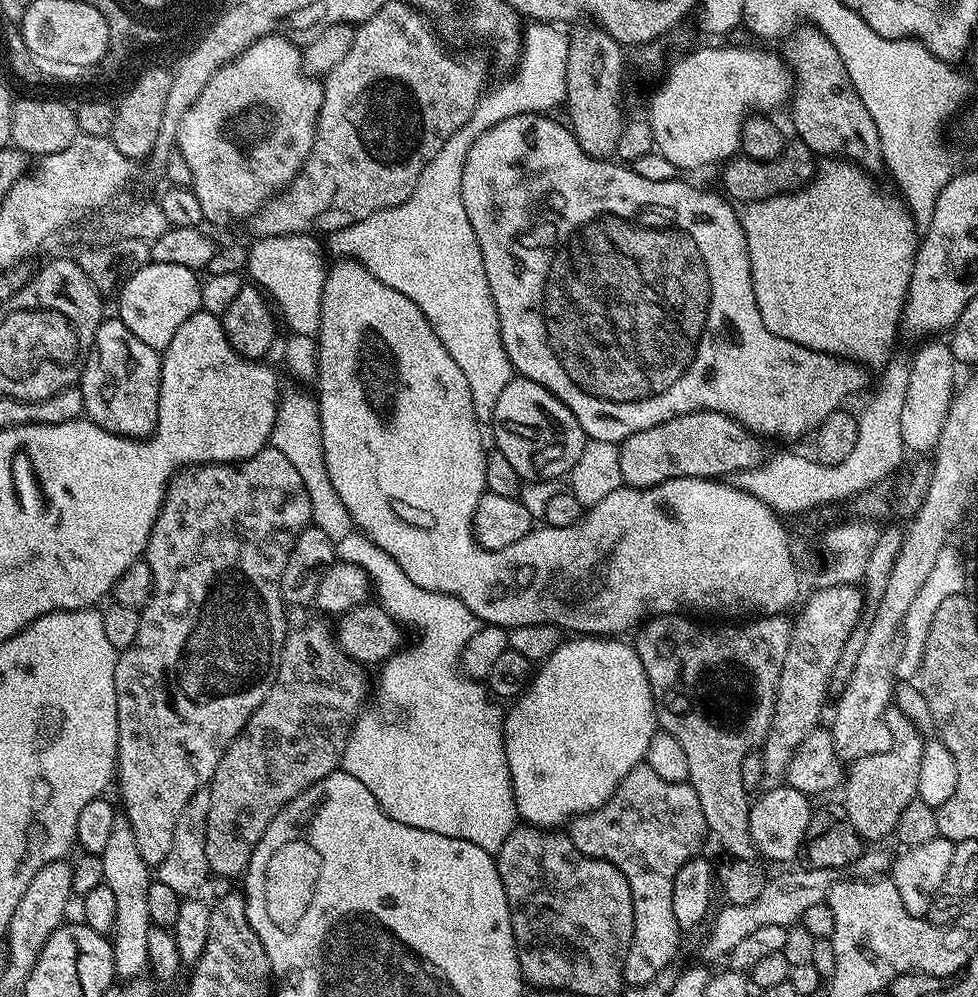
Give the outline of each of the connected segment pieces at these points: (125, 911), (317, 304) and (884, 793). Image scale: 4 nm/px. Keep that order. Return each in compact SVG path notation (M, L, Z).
M117 815L114 830L108 839L106 850L102 850L102 874L106 886L114 893L115 917L114 930L110 933L116 975L121 981L132 980L135 976L145 975L149 967L147 956L147 932L151 930L152 919L146 906L146 890L150 890L154 876L150 865L142 862L138 854L138 842L134 842L134 830L124 815Z
M311 235L261 236L253 239L253 244L248 248L246 272L271 297L282 320L284 315L284 320L293 333L315 337L320 330L324 276L312 276L312 263L316 260L315 254L312 253L316 244L312 240L315 239Z
M889 706L884 711L884 721L890 730L892 745L890 750L882 754L866 754L866 758L858 758L847 765L846 775L842 781L842 803L846 814L850 818L850 826L860 835L861 840L884 840L891 837L896 830L896 823L902 818L902 810L910 806L910 802L917 799L918 778L922 770L922 750L924 749L925 737L920 737L921 729L905 712L895 706Z

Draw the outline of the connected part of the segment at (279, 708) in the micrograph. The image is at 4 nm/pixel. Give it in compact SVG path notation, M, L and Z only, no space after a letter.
M308 624L305 628L293 627L288 635L285 636L278 674L276 675L274 686L270 686L270 694L266 694L262 706L258 706L258 710L254 710L254 714L250 714L248 725L237 734L232 745L226 750L226 754L222 754L222 762L218 762L218 770L214 774L211 784L207 785L208 793L210 794L210 814L206 818L206 862L208 863L208 871L213 877L243 877L244 871L248 869L250 858L254 854L254 850L258 846L266 826L270 826L272 819L289 802L294 798L298 798L298 794L302 794L314 782L326 778L331 772L337 771L341 767L344 759L344 748L348 744L348 735L352 732L352 726L356 723L357 716L360 715L370 696L370 676L367 676L364 672L367 672L365 665L358 663L357 660L350 659L340 649L340 645L336 643L333 629L329 625L328 628L324 624Z

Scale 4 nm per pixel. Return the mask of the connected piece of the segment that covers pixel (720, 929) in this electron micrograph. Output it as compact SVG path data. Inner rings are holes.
M808 868L804 872L784 872L781 876L773 875L769 879L766 890L754 898L754 902L746 902L746 906L734 906L725 903L720 913L711 917L707 925L708 937L704 940L704 956L708 960L716 960L727 957L738 942L742 942L753 930L762 926L782 926L788 928L795 925L806 914L809 906L818 906L825 903L828 892L834 883L833 870L822 870L821 868Z

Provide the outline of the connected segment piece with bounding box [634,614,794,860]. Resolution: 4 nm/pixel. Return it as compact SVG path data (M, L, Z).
M669 614L653 616L635 633L634 647L638 658L642 658L642 666L646 670L646 678L650 682L650 690L656 707L656 719L659 727L669 732L682 746L686 759L690 765L687 783L691 784L694 794L698 794L698 802L702 806L702 814L706 818L706 826L711 839L716 839L732 860L756 860L758 853L754 842L750 838L748 829L748 810L750 807L750 793L742 786L742 762L764 746L764 739L768 736L770 722L776 713L776 695L778 694L778 678L782 674L782 662L786 662L786 650L790 646L790 638L794 627L793 621L787 615L778 616L757 615L755 618L745 619L743 622L708 622L712 624L695 624L695 619L684 614Z

